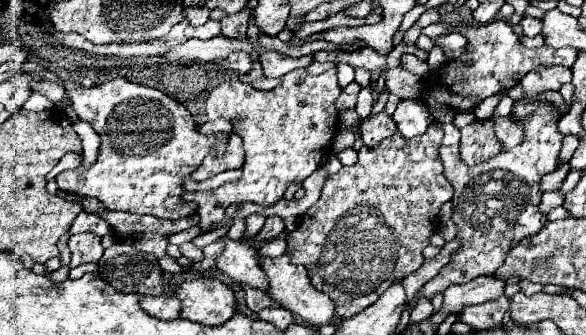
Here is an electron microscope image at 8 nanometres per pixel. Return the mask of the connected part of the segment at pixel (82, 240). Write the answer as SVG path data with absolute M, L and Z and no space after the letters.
M73 234L69 240L71 248L71 268L77 268L79 264L87 262L99 262L103 256L101 238L95 234Z

